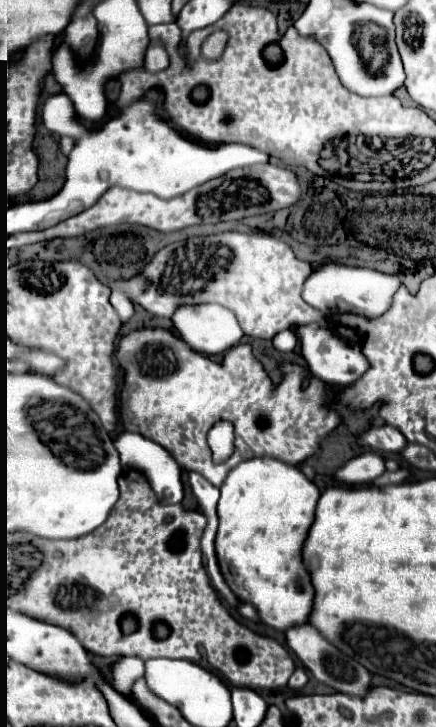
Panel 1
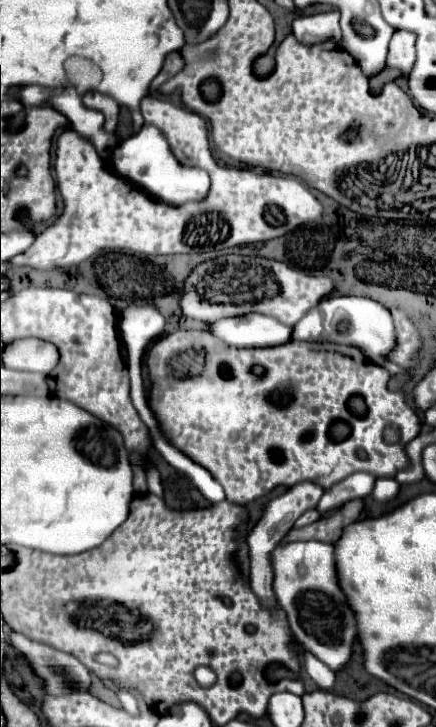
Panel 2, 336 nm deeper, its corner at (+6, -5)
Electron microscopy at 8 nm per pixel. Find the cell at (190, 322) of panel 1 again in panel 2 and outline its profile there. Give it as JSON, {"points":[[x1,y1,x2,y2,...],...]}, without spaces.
{"points":[[257,313,219,319,207,331,233,347,275,347,291,339,291,327]]}

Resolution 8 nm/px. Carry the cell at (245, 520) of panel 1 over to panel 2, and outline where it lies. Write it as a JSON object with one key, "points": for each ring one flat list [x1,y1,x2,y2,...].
{"points":[[279,541,271,553,271,567,275,597,281,609,287,613,289,627,299,645,333,667,333,671,343,669,351,659,355,623,353,613,345,603,345,595,337,585,333,545,323,541]]}

